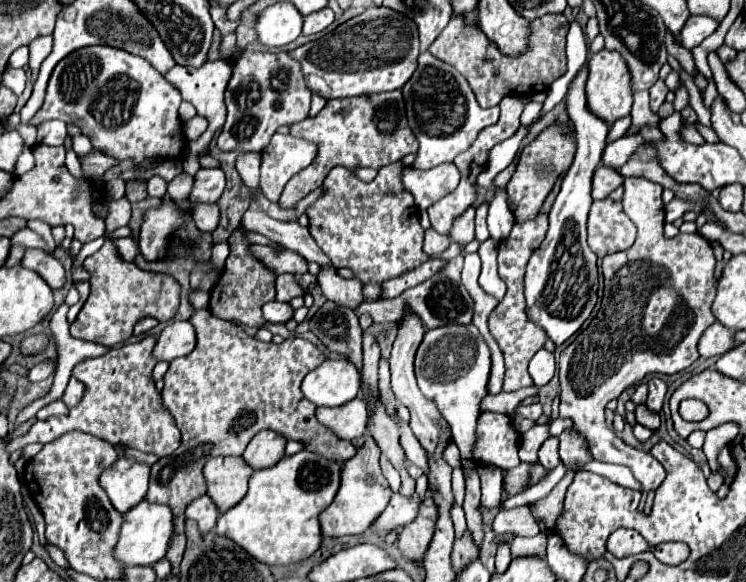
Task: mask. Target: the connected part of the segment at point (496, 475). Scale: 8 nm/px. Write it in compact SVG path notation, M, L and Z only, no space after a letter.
M478 467L482 481L482 507L494 509L502 501L502 469L498 467Z

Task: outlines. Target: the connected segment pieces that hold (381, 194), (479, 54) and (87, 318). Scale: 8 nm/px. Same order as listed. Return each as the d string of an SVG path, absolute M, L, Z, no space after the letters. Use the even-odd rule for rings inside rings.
M390 163L382 167L372 183L360 181L344 167L334 167L324 179L326 193L308 207L310 233L318 247L328 255L336 269L348 267L354 277L362 283L364 301L380 301L382 283L402 273L416 269L430 257L422 251L424 229L418 221L418 209L414 197L404 191L400 183L402 163ZM390 211L390 221L384 223L382 217Z
M462 15L452 17L446 29L438 35L438 39L430 45L430 53L438 59L456 67L470 83L472 91L480 107L494 107L500 103L504 95L520 95L532 97L536 93L546 91L556 77L566 71L566 33L568 33L568 19L564 15L544 15L540 19L530 21L530 45L528 49L518 55L502 55L498 45L490 43L482 29L464 21Z
M126 197L112 199L110 211L106 215L106 239L100 251L90 255L82 267L90 273L90 297L86 299L82 311L78 313L76 321L70 325L70 333L76 339L94 341L102 345L118 345L130 337L130 331L136 321L142 317L156 317L158 321L168 321L176 315L176 305L180 301L180 283L166 273L152 273L142 271L136 263L128 263L118 255L114 245L114 237L110 237L116 227L128 225L132 217L130 201Z

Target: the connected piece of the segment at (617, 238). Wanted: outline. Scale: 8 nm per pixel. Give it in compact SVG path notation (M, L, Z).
M602 199L591 205L587 221L587 242L602 259L604 255L628 249L636 239L636 227L622 211L620 201Z

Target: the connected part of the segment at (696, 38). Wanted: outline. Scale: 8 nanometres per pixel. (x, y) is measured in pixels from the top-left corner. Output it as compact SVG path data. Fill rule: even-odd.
M692 15L688 17L686 25L682 27L680 31L680 43L686 47L686 49L692 49L696 45L702 43L702 39L706 39L712 31L716 31L718 27L718 21L710 19L710 17L704 17L704 15Z

